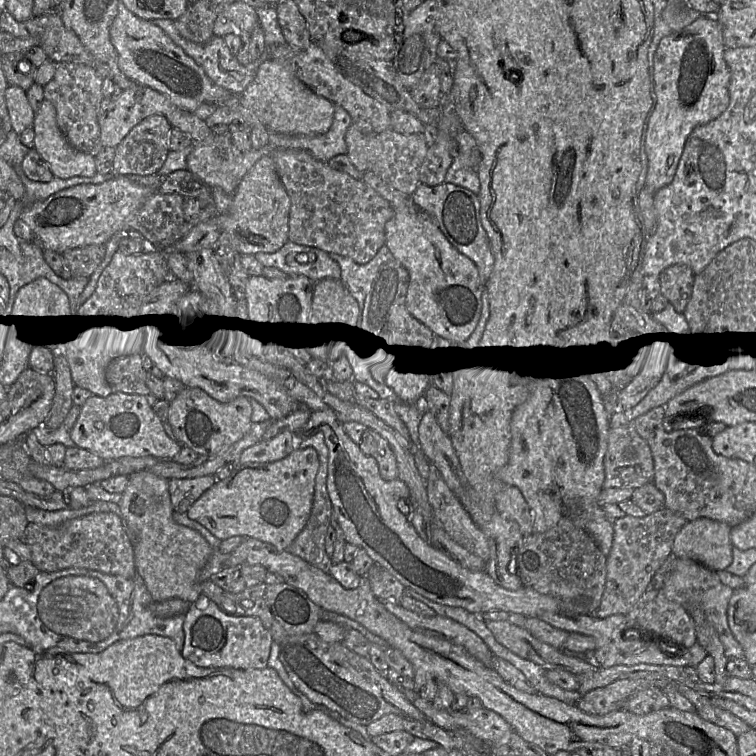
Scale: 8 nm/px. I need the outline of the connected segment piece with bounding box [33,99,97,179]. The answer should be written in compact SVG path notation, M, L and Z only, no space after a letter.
M44 99L40 109L35 114L34 119L34 149L48 164L54 177L69 179L72 177L93 177L97 174L95 157L75 149L67 140L61 129L57 125L57 113L54 105Z

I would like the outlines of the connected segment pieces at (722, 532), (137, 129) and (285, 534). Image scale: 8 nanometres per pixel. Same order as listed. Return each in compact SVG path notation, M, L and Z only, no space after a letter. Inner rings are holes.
M709 518L688 521L674 539L671 556L699 562L714 571L725 570L733 559L730 531L726 523Z
M153 114L134 126L115 148L112 174L148 176L156 174L163 166L168 152L168 137L172 126L164 115Z
M297 448L287 457L267 463L231 463L231 474L217 480L188 509L187 516L206 527L215 537L225 540L233 536L252 537L287 550L306 525L312 509L319 455L315 448Z

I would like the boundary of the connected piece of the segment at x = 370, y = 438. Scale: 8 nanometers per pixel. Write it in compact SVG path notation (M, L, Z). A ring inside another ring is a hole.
M369 429L360 446L364 453L376 459L382 478L387 481L399 478L396 455L389 442L378 432Z

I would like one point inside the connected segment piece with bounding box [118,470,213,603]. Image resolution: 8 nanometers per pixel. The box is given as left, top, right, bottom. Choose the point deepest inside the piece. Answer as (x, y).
(168, 556)

